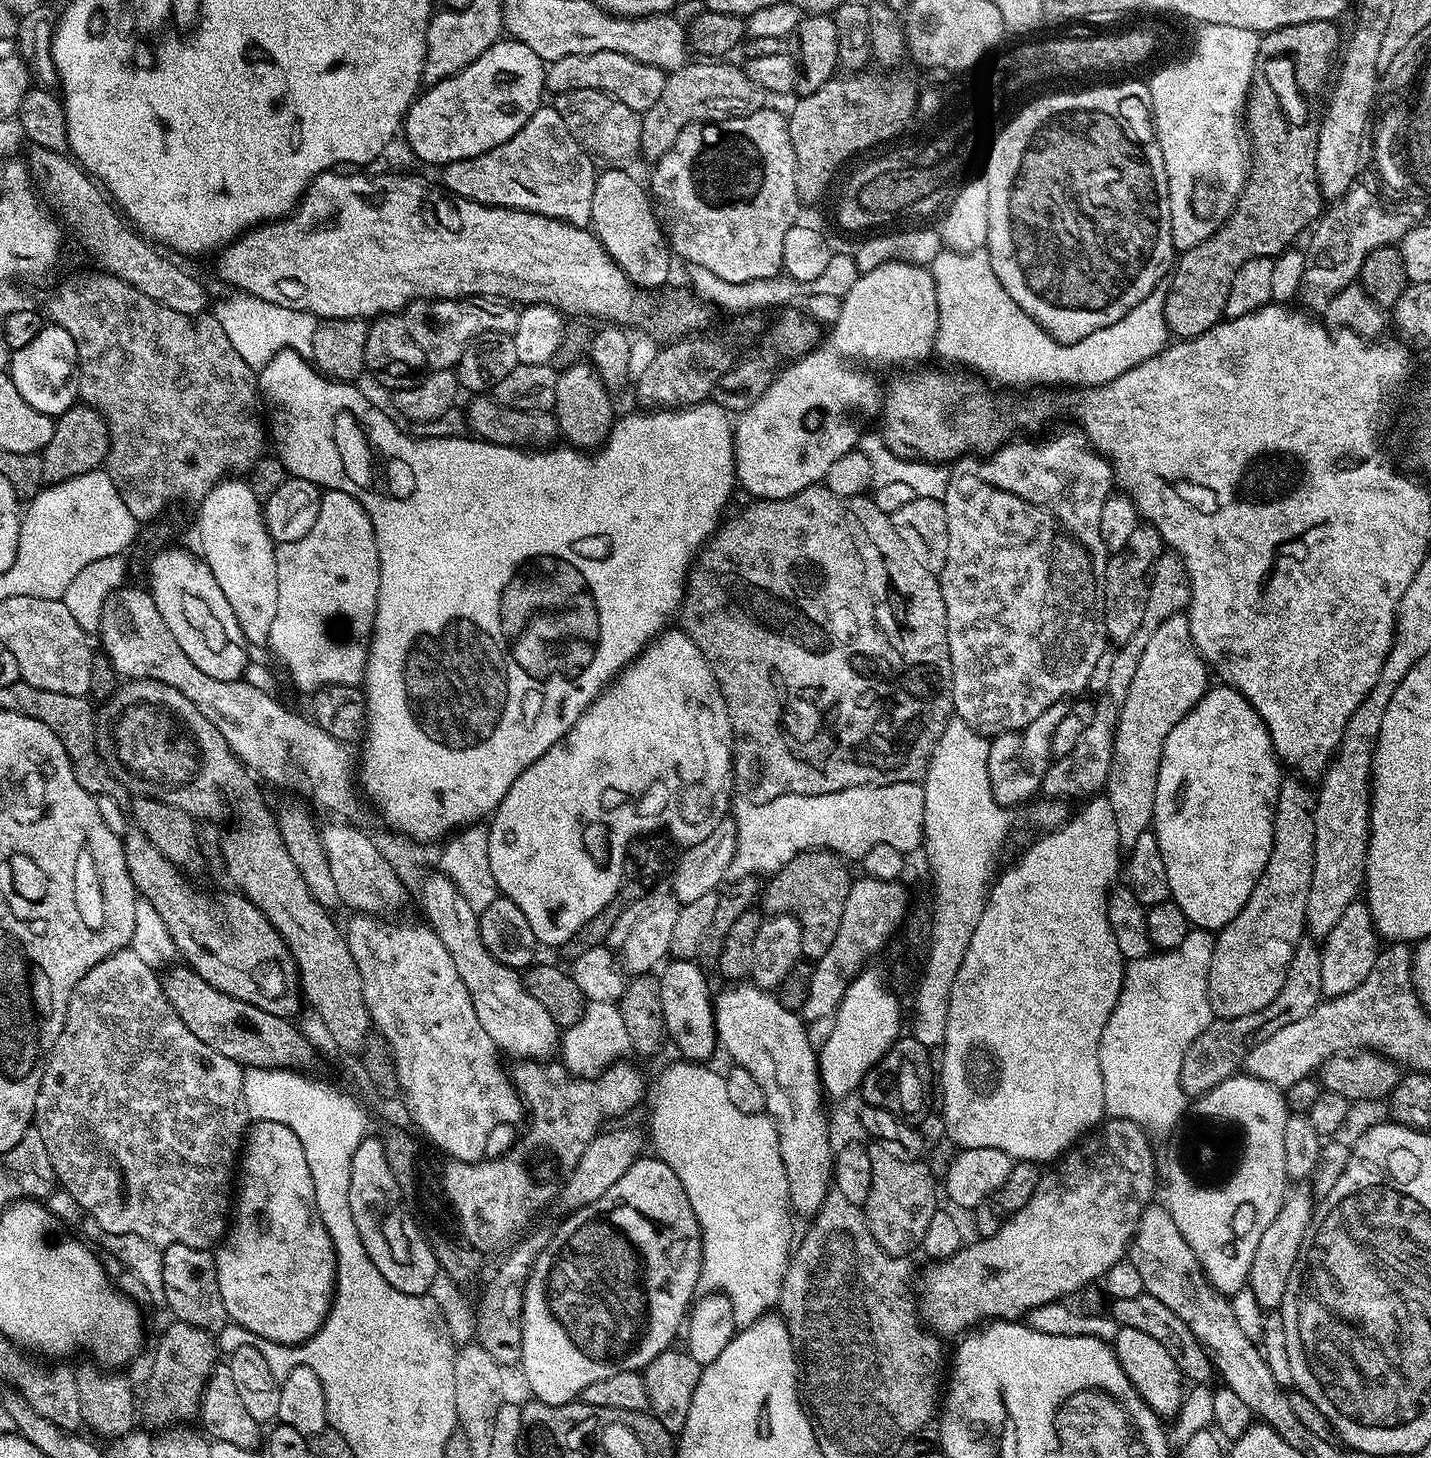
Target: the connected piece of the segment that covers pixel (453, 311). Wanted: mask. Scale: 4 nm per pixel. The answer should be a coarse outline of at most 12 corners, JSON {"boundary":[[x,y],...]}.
{"boundary":[[416,300],[402,313],[433,369],[477,336],[518,330],[511,303]]}

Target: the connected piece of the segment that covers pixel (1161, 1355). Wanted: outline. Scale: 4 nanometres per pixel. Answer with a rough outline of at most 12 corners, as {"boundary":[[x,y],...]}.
{"boundary":[[1119,1327],[1112,1345],[1139,1396],[1174,1418],[1184,1375],[1162,1342]]}

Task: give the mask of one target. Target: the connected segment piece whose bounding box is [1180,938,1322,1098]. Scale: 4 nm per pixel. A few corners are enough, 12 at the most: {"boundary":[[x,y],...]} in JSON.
{"boundary":[[1296,945],[1270,1006],[1213,1019],[1182,1058],[1180,1085],[1203,1097],[1248,1051],[1322,999],[1320,948]]}

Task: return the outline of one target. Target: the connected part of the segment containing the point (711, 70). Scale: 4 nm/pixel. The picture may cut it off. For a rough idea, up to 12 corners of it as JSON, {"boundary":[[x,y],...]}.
{"boundary":[[689,62],[641,115],[640,151],[662,158],[688,124],[749,116],[766,93],[743,67]]}

